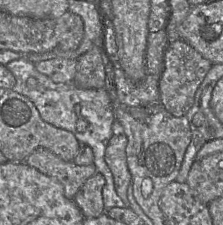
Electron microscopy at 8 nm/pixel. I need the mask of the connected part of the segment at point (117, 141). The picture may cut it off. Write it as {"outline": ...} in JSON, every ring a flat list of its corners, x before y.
{"outline":[[115,119,112,126,112,137,105,151,106,163,112,172,115,190,129,207,127,198,128,184,131,182,131,173,127,166,126,156,127,136,121,123]]}

